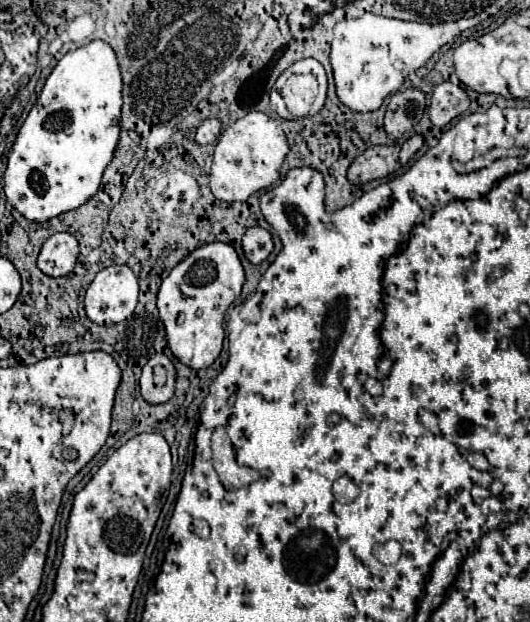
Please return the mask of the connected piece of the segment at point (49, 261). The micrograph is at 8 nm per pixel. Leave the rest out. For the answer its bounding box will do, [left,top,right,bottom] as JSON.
[38,233,78,277]

